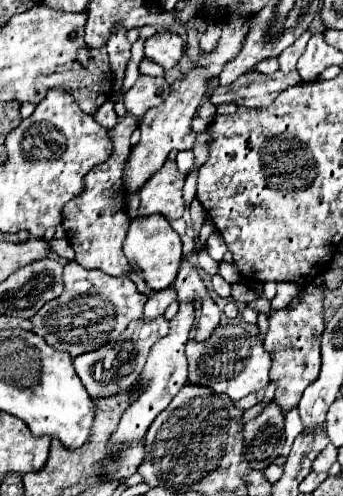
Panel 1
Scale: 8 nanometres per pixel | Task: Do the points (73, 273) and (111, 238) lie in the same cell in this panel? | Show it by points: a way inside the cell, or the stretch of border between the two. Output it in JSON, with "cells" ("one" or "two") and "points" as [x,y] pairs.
{"cells":"two","points":[[75,260],[76,263],[89,270],[100,270],[114,277],[128,276],[137,285],[138,291],[147,298]]}

